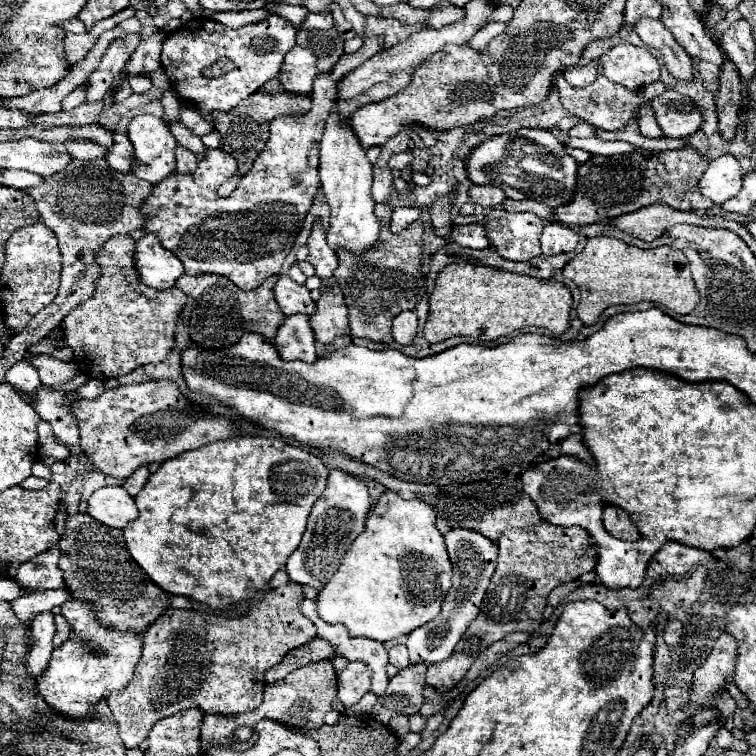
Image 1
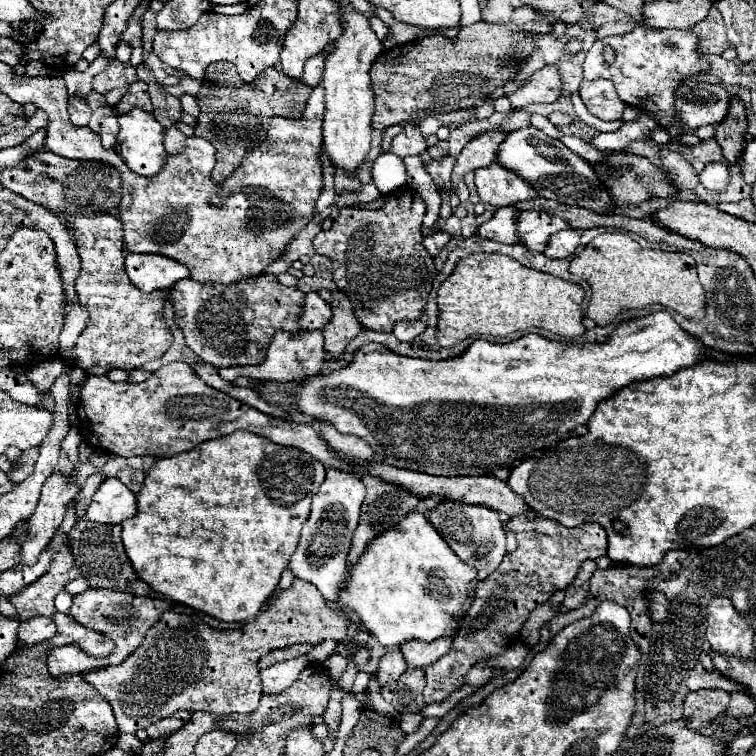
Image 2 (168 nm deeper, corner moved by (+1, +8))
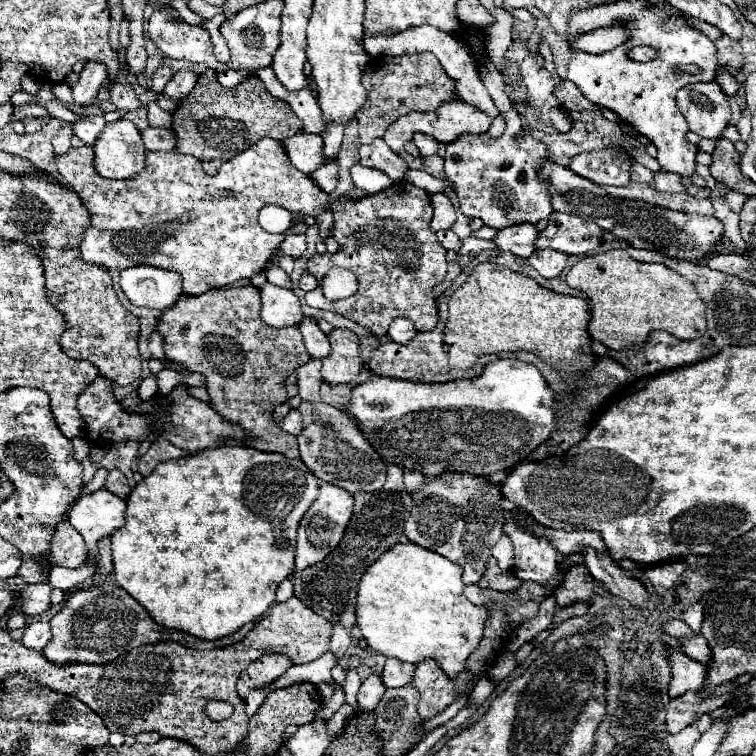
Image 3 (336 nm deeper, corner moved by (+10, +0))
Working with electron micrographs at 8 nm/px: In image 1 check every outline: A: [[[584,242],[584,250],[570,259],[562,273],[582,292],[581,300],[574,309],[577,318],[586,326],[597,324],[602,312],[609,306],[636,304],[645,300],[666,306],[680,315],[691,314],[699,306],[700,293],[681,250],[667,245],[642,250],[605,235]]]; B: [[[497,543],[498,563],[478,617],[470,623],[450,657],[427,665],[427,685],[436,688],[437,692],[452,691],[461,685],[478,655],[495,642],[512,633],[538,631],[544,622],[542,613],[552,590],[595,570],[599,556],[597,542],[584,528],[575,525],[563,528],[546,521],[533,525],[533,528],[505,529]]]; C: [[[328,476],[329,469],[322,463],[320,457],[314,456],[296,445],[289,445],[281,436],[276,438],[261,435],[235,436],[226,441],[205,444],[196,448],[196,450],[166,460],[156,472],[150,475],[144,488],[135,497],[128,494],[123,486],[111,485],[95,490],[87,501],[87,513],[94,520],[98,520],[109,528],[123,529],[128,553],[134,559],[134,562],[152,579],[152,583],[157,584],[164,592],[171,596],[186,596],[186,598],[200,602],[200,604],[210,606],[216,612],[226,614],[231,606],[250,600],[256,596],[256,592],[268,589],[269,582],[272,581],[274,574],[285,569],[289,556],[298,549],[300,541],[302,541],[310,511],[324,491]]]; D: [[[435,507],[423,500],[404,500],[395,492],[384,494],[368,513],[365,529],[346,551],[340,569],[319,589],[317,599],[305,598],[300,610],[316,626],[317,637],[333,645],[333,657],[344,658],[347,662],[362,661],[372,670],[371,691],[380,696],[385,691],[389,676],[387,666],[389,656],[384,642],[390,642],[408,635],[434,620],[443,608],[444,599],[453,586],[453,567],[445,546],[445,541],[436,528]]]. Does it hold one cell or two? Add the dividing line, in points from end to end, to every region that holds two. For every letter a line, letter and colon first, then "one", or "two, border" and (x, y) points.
A: one
B: one
C: two, border (135, 497), (134, 503), (138, 515), (122, 528)
D: two, border (315, 600), (317, 613), (328, 623), (341, 623), (351, 635), (368, 637), (383, 643)

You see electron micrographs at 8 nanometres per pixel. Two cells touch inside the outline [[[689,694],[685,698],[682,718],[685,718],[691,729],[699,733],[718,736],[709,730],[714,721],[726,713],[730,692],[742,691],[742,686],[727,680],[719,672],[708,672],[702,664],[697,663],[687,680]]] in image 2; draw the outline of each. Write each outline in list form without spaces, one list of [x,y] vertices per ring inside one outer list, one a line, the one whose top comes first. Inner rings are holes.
[[[697,663],[695,669],[692,669],[692,673],[687,680],[687,689],[689,691],[717,689],[724,690],[725,693],[743,690],[742,686],[733,683],[732,680],[727,680],[719,672],[708,672],[700,663]]]
[[[703,689],[698,691],[690,691],[685,698],[682,718],[685,718],[691,729],[699,733],[709,734],[710,736],[718,736],[717,732],[709,730],[709,724],[712,728],[714,721],[726,713],[728,708],[728,699],[730,694],[725,693],[724,690],[717,689]]]

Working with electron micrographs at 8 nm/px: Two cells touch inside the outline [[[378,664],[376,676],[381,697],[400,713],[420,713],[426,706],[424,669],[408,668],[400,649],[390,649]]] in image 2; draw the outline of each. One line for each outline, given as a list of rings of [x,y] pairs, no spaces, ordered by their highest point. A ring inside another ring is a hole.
[[[398,648],[390,649],[380,660],[376,672],[379,686],[385,686],[392,680],[397,680],[405,672],[405,669],[408,669],[404,656]]]
[[[408,668],[397,680],[382,686],[381,697],[400,713],[420,713],[426,706],[423,697],[426,683],[424,669]]]

